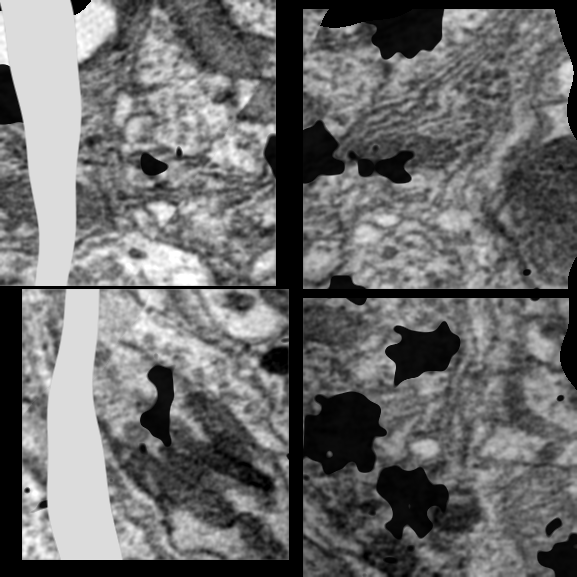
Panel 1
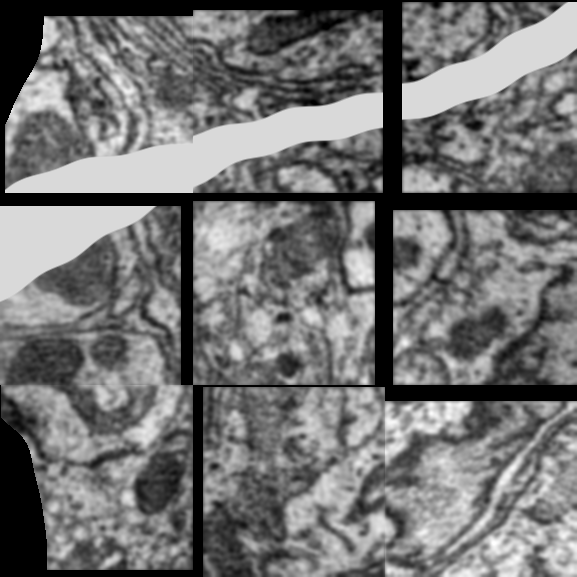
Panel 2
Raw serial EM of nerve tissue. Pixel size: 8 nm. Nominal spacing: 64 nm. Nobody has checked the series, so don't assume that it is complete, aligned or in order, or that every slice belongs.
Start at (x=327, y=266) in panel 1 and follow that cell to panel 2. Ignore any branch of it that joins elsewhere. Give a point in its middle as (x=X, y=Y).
(x=311, y=183)

